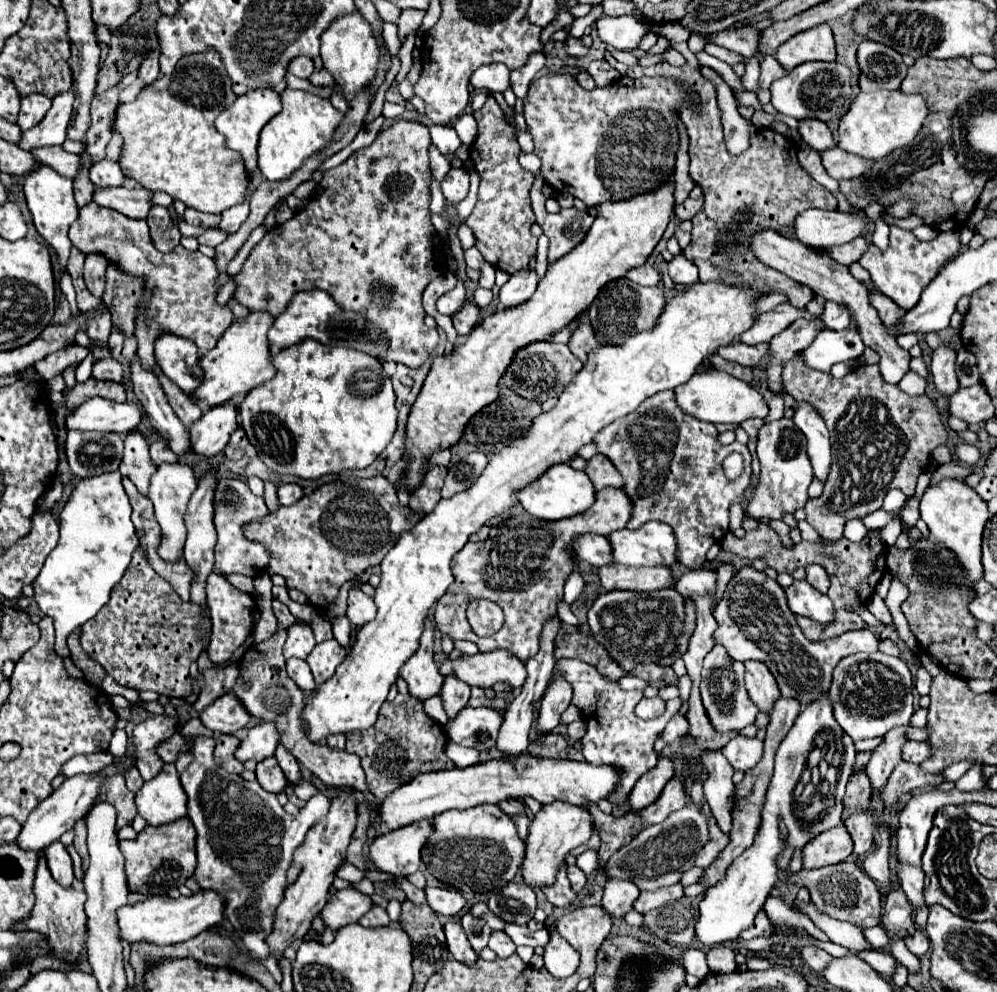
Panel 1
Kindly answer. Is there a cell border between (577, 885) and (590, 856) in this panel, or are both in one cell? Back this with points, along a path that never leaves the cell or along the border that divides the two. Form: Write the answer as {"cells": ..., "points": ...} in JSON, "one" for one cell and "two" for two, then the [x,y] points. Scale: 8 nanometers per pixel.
{"cells":"two","points":[[574,864],[575,866],[578,866],[587,875],[587,879]]}

